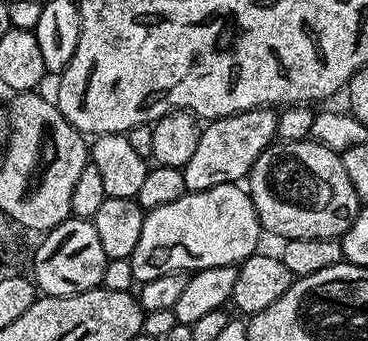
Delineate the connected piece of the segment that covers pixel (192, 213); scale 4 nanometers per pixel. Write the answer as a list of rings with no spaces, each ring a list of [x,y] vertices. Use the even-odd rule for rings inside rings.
[[[228,182],[215,188],[186,192],[179,200],[148,211],[143,232],[139,232],[139,244],[135,244],[135,252],[128,259],[134,279],[138,283],[150,282],[164,274],[237,266],[258,253],[261,237],[261,221],[248,189]]]

